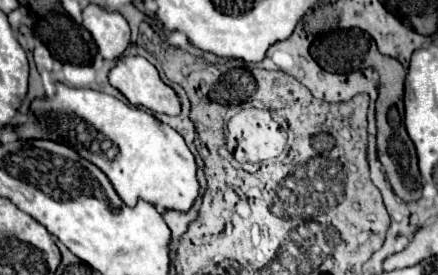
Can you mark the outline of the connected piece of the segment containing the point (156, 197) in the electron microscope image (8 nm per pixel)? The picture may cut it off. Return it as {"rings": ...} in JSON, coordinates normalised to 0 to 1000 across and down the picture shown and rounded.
{"rings":[[[128,298],[119,356],[78,356],[68,371],[55,444],[37,451],[37,487],[41,509],[119,509],[178,545],[187,575],[247,640],[265,705],[292,749],[306,749],[311,727],[324,720],[365,771],[374,771],[374,756],[425,771],[457,698],[447,589],[420,502],[342,407],[292,385],[237,335],[160,320]]]}

